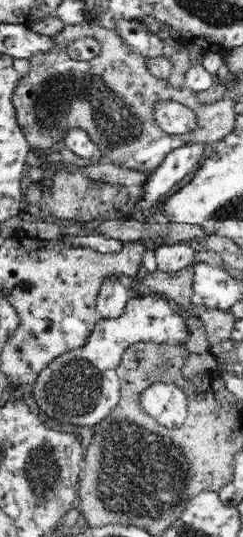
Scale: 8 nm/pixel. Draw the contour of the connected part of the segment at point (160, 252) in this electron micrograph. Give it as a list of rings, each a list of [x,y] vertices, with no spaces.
[[[189,242],[165,245],[154,244],[155,259],[158,269],[162,272],[173,273],[180,269],[192,267],[193,257],[197,251],[191,248]]]

